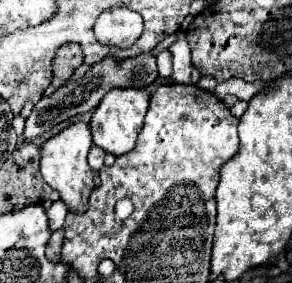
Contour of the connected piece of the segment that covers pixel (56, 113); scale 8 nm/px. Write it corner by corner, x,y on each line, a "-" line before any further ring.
143,53
139,57
131,57
131,59
123,59
123,61
115,61
115,59
103,59
99,63
95,63
81,79
69,81
67,85
59,87
53,95
43,97
41,101
35,103
33,113
27,119
25,131
21,135
21,141
33,141
39,135
43,135
45,131
49,131
53,125
67,121
75,115
93,111
99,101
103,99
103,95
111,89
123,89
123,87
135,87
135,89
143,89
147,85
151,85
157,79
157,65
155,65
155,57
151,53

